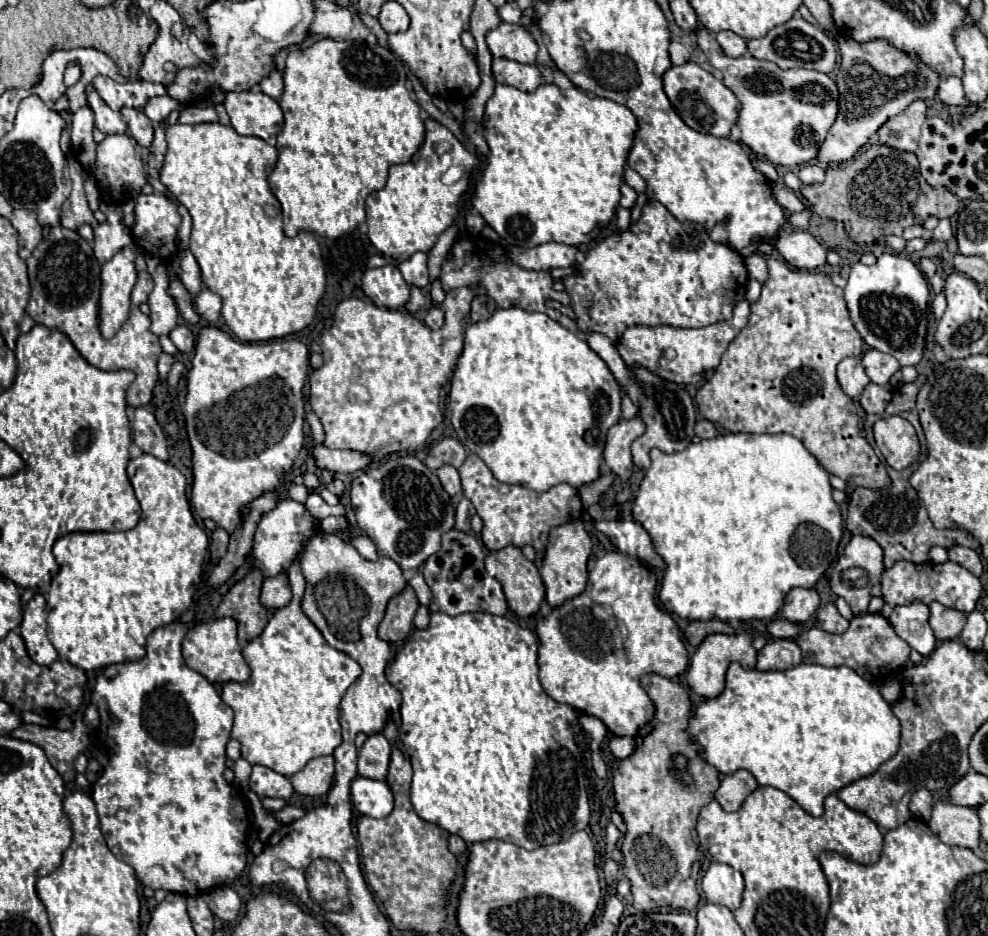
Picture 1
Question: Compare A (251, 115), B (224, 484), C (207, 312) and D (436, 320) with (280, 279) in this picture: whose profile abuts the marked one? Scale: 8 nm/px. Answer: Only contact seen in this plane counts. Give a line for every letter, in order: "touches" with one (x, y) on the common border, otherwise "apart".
A: touches (249, 135)
B: touches (253, 341)
C: touches (217, 295)
D: apart

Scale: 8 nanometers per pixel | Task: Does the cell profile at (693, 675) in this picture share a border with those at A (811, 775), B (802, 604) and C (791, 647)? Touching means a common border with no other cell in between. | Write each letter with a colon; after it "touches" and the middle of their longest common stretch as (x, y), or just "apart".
A: touches (724, 677)
B: apart
C: touches (756, 660)

